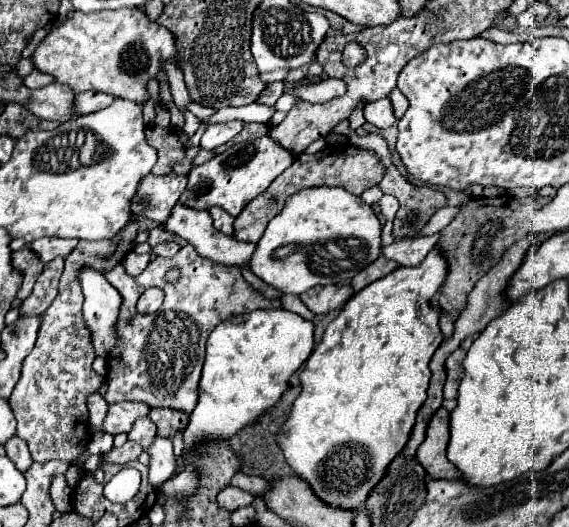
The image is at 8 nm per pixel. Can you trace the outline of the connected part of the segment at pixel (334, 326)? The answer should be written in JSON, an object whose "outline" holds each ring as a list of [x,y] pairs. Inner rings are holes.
{"outline":[[[435,248],[417,266],[397,268],[357,292],[327,326],[321,344],[313,350],[301,372],[301,394],[293,402],[291,418],[285,422],[279,446],[289,466],[309,482],[313,492],[327,504],[353,510],[385,474],[387,464],[403,450],[415,424],[417,410],[427,398],[431,380],[429,360],[443,342],[439,326],[441,308],[431,306],[433,294],[447,276],[447,262]]]}

